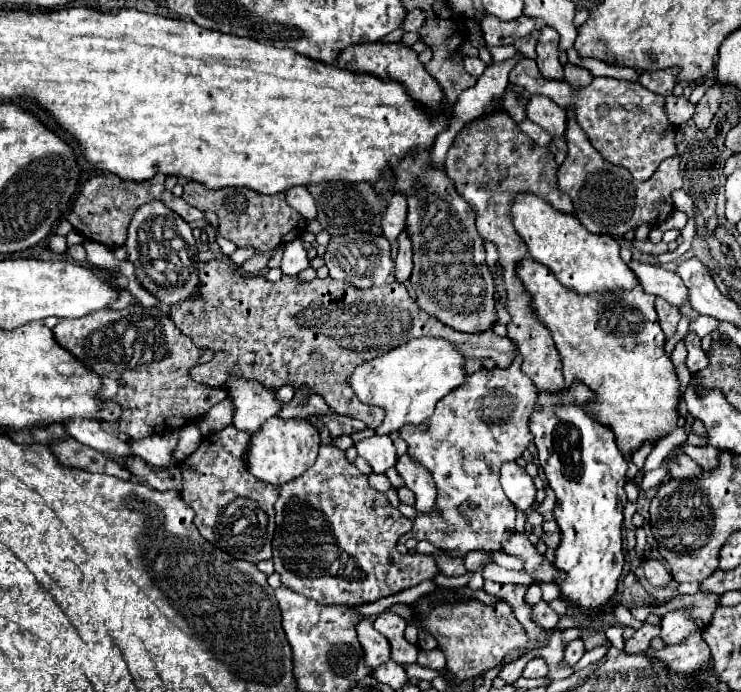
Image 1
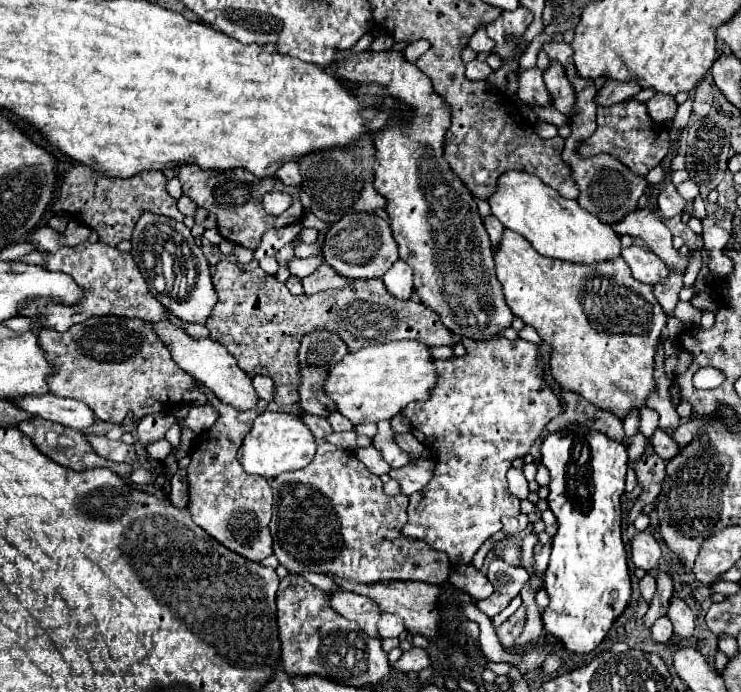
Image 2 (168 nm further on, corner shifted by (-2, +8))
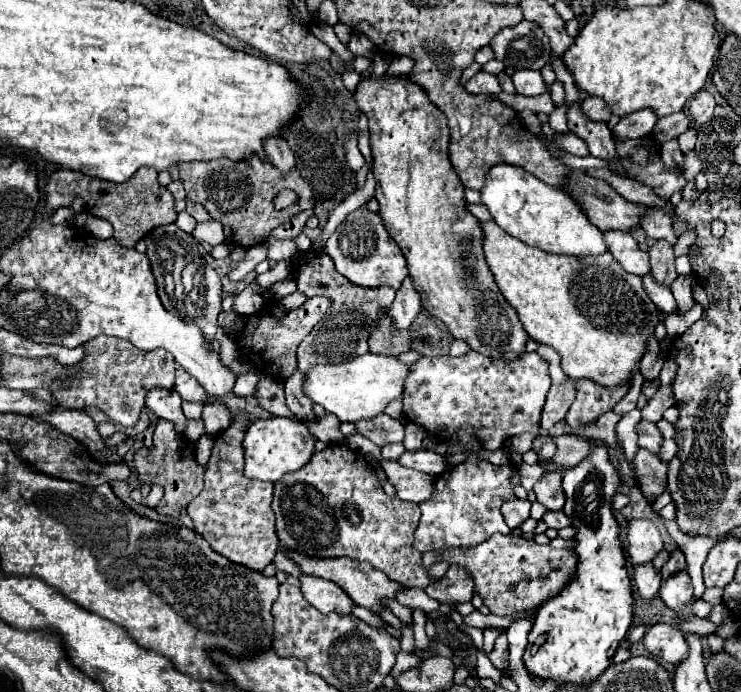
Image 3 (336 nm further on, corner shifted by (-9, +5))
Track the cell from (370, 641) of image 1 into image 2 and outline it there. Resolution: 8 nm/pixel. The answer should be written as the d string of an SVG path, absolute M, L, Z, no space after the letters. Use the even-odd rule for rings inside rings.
M342 589L332 591L328 595L330 595L330 607L336 613L344 615L346 619L356 619L356 623L360 625L364 633L370 633L370 637L378 637L376 623L378 623L380 613L378 613L378 607L368 597L354 595Z

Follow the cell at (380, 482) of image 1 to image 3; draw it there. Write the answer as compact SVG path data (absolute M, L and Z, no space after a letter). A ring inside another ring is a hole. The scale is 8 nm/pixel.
M389 444L389 446L383 446L383 448L381 448L381 458L383 458L383 460L397 460L403 450L405 450L403 444Z

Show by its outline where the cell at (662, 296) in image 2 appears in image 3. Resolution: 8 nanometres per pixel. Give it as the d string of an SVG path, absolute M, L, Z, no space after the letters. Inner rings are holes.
M657 240L649 248L649 258L651 258L651 270L653 270L651 276L653 276L653 280L657 280L657 284L671 286L671 282L677 278L673 246L667 240Z

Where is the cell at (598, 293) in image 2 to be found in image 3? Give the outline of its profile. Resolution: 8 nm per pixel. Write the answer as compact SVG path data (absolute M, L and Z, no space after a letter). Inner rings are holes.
M493 220L481 222L485 232L485 258L495 274L497 286L503 292L505 300L517 310L521 324L535 342L551 346L561 356L561 368L571 380L589 378L605 388L629 386L633 382L635 360L641 360L647 350L647 340L653 336L655 326L659 324L661 310L649 300L643 280L633 276L613 260L613 254L605 252L591 258L575 256L557 256L547 254L541 248L527 246L525 242L509 236Z

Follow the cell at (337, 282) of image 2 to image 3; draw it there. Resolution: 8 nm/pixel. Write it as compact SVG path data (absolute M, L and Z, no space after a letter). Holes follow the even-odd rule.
M299 252L297 254L297 262L295 262L295 270L293 270L293 278L297 282L297 290L303 292L307 298L323 294L329 296L333 300L331 310L323 316L323 320L311 330L311 334L307 338L303 338L303 342L297 348L297 366L299 370L305 374L309 372L309 368L317 366L317 364L327 364L327 362L345 362L351 360L355 356L367 354L367 338L373 330L373 326L377 324L377 312L379 308L391 306L393 298L395 298L395 290L393 288L361 288L353 282L349 282L345 276L341 276L335 270L333 260L327 254L317 254L317 252Z

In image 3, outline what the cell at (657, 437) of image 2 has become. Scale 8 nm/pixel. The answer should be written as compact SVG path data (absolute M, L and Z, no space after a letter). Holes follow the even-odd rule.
M639 422L637 424L637 432L639 432L639 446L641 448L649 448L653 454L657 454L661 450L661 432L655 424L651 422Z

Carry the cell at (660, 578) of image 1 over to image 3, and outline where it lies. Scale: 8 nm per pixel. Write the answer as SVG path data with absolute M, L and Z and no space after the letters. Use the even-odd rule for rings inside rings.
M631 520L627 530L627 542L627 554L633 566L649 564L663 550L663 542L653 520Z

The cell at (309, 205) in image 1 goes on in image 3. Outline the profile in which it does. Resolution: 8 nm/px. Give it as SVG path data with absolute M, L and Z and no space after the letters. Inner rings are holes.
M269 138L267 144L267 158L269 162L281 172L281 174L289 174L295 168L295 156L291 152L291 148L287 146L287 142L281 138Z

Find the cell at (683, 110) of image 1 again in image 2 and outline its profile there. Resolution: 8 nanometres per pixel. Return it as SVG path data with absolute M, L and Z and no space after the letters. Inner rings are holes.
M656 93L652 99L646 101L646 111L656 123L666 123L666 125L672 123L676 109L678 105L674 97L662 97L662 93Z

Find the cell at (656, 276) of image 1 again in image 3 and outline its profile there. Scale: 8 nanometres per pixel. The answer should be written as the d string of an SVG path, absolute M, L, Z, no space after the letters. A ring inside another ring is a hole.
M605 232L605 242L609 252L617 258L617 262L631 274L647 276L651 274L647 252L637 248L637 240L625 232Z

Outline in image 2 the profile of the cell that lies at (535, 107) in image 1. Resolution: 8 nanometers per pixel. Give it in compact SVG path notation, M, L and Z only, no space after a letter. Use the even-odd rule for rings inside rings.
M538 67L522 69L518 73L518 97L528 105L540 105L540 107L550 105L550 97L542 81L542 71Z

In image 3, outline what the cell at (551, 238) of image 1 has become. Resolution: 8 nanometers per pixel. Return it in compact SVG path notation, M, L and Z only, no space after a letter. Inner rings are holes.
M497 164L491 168L487 172L487 182L481 190L481 198L489 208L493 220L505 232L529 246L537 246L549 254L565 254L577 258L601 256L609 250L605 248L603 232L595 224L589 224L589 218L585 212L581 212L581 204L577 204L571 196L565 196L563 190L547 186L519 166Z

